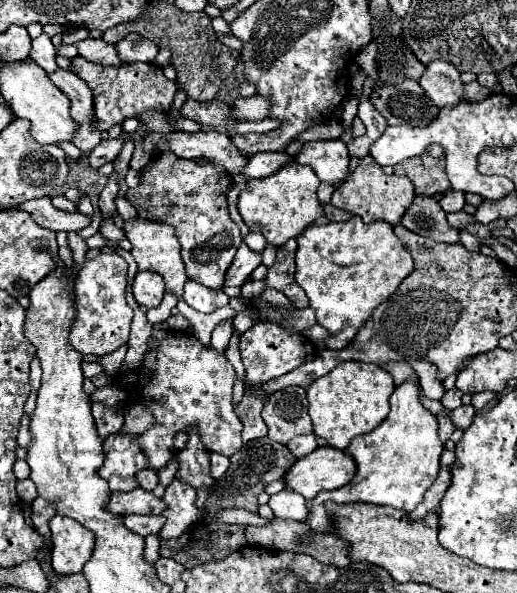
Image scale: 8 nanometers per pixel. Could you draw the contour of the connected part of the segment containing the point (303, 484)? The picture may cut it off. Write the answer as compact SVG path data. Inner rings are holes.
M318 447L308 457L298 459L284 475L286 489L300 493L306 501L314 499L318 491L332 491L352 481L354 469L352 457L334 447Z

